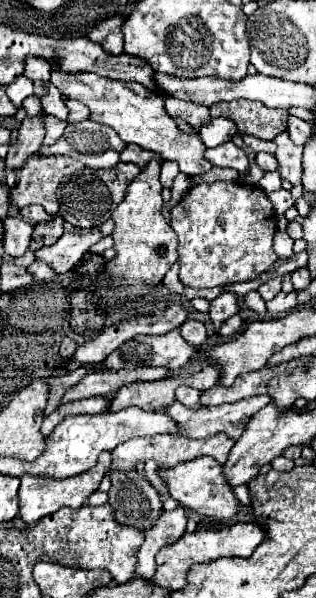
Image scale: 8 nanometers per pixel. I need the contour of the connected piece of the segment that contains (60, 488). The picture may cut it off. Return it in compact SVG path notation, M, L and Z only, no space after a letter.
M102 452L102 456L98 456L98 464L94 468L90 468L90 472L82 472L82 476L74 476L70 480L50 480L50 478L38 478L38 476L22 476L22 484L20 484L20 492L18 492L18 500L20 500L18 514L20 514L20 518L28 526L34 526L38 520L54 514L56 510L60 510L64 506L82 508L88 502L88 496L98 490L98 484L104 478L104 474L110 470L110 464L112 464L110 452Z

